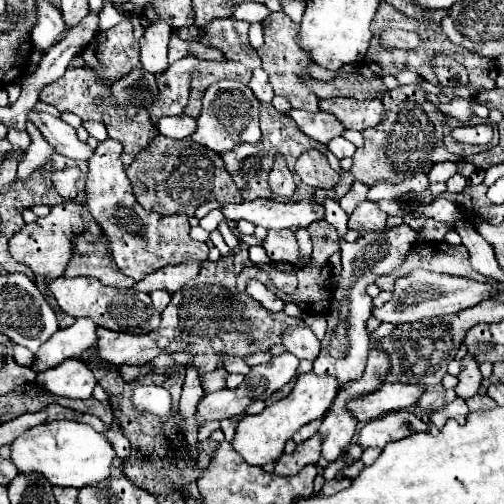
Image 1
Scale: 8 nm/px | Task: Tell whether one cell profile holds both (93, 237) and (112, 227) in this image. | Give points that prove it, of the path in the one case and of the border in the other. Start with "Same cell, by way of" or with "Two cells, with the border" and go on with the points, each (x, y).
Two cells, with the border (85, 207), (88, 208), (89, 213), (101, 226), (107, 241), (110, 243), (112, 258), (117, 267), (119, 267), (120, 272), (135, 279), (136, 282)

